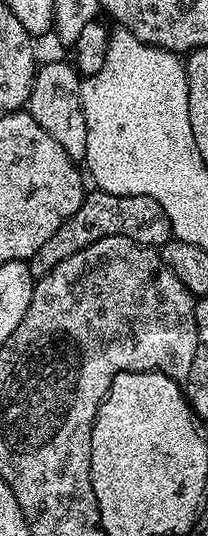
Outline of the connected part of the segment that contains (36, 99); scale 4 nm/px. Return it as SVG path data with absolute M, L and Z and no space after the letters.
M52 60L49 64L41 63L36 70L34 86L30 90L30 98L26 110L66 150L70 159L77 162L83 161L86 154L86 118L82 110L82 98L80 97L80 85L82 76L76 68L67 60Z

